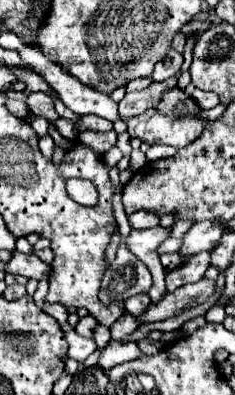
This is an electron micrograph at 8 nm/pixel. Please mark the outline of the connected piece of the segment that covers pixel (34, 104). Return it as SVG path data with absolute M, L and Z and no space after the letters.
M29 92L27 96L27 108L33 116L41 116L41 118L47 118L49 122L55 122L59 116L53 108L53 102L47 94L43 92Z

